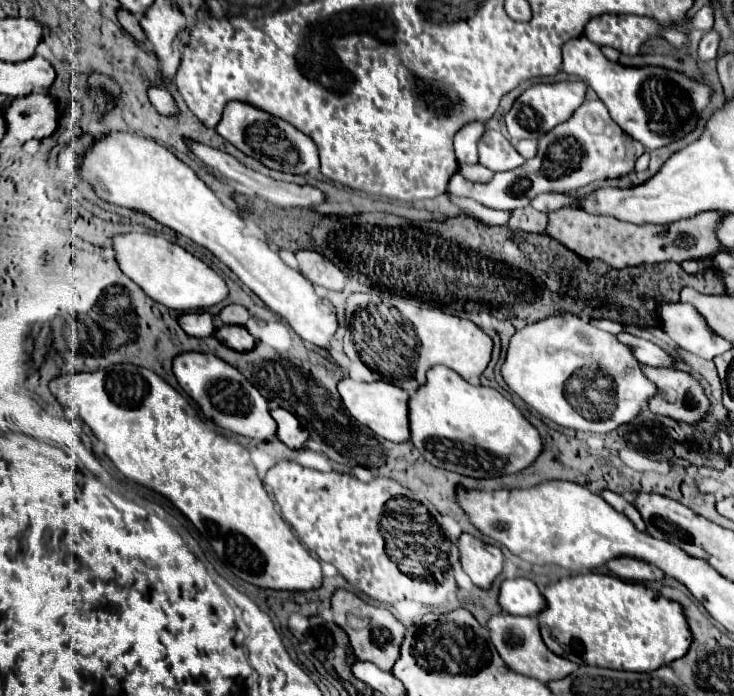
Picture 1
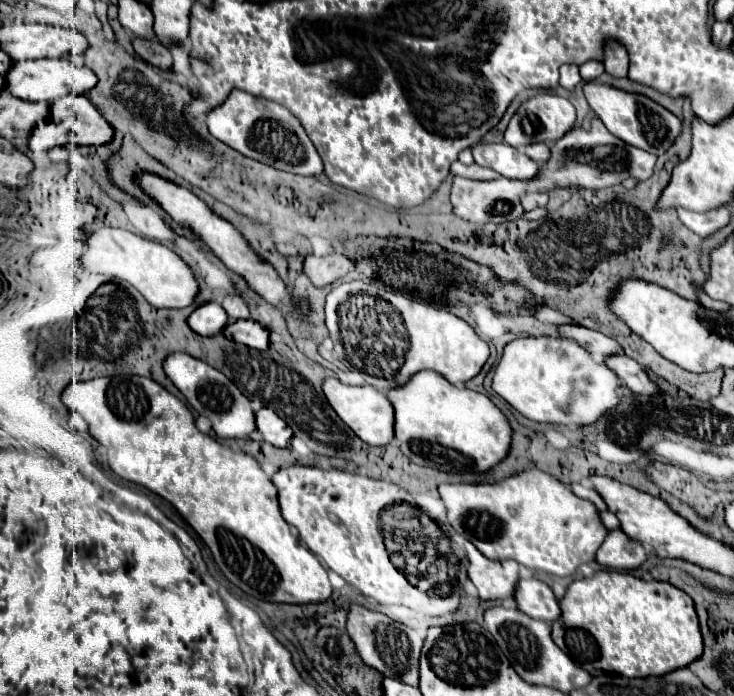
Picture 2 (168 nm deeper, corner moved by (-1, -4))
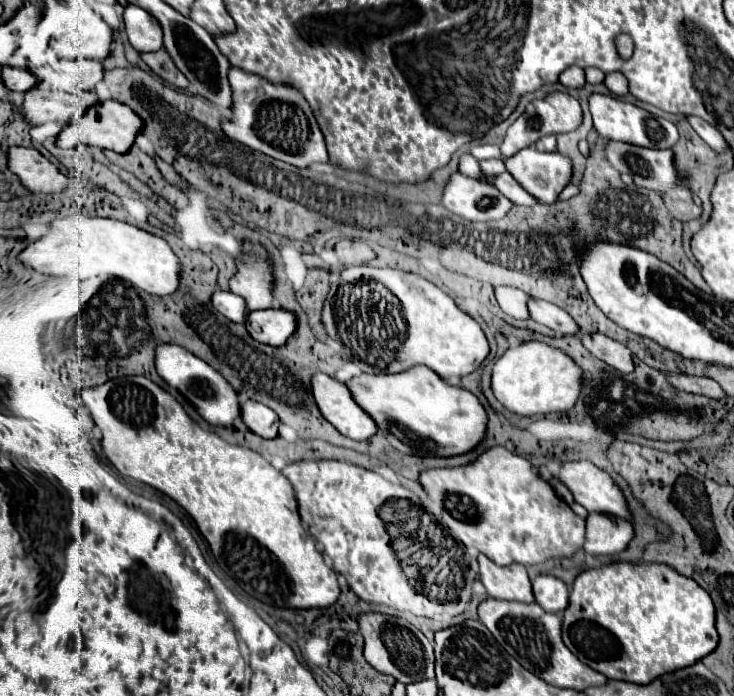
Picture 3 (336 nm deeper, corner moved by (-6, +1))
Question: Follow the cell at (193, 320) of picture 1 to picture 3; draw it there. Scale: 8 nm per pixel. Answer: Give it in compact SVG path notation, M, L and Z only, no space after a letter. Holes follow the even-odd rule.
M215 292L213 294L213 306L229 318L231 322L245 322L247 320L247 304L241 296L233 292Z

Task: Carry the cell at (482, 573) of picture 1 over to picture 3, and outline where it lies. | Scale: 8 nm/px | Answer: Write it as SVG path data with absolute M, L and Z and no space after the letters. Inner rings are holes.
M479 554L479 576L487 594L497 600L517 600L517 602L535 602L531 592L531 580L525 566L497 566L483 554Z

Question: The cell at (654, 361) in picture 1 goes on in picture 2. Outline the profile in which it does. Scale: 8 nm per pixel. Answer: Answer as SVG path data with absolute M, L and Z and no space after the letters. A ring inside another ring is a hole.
M562 325L560 333L564 337L576 339L582 347L588 347L588 351L592 351L600 357L610 357L610 355L624 353L622 345L616 339L612 339L612 337L600 333L600 331L592 331L592 329L580 327L580 325Z

